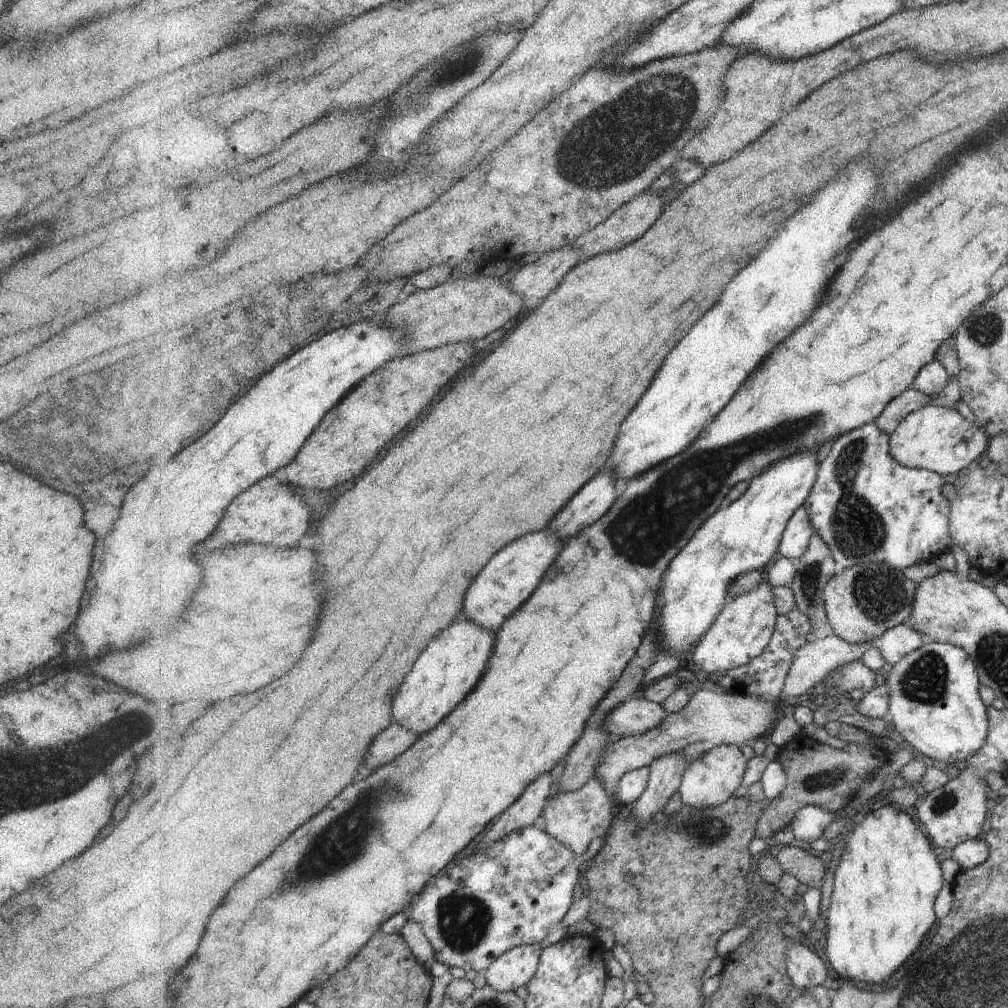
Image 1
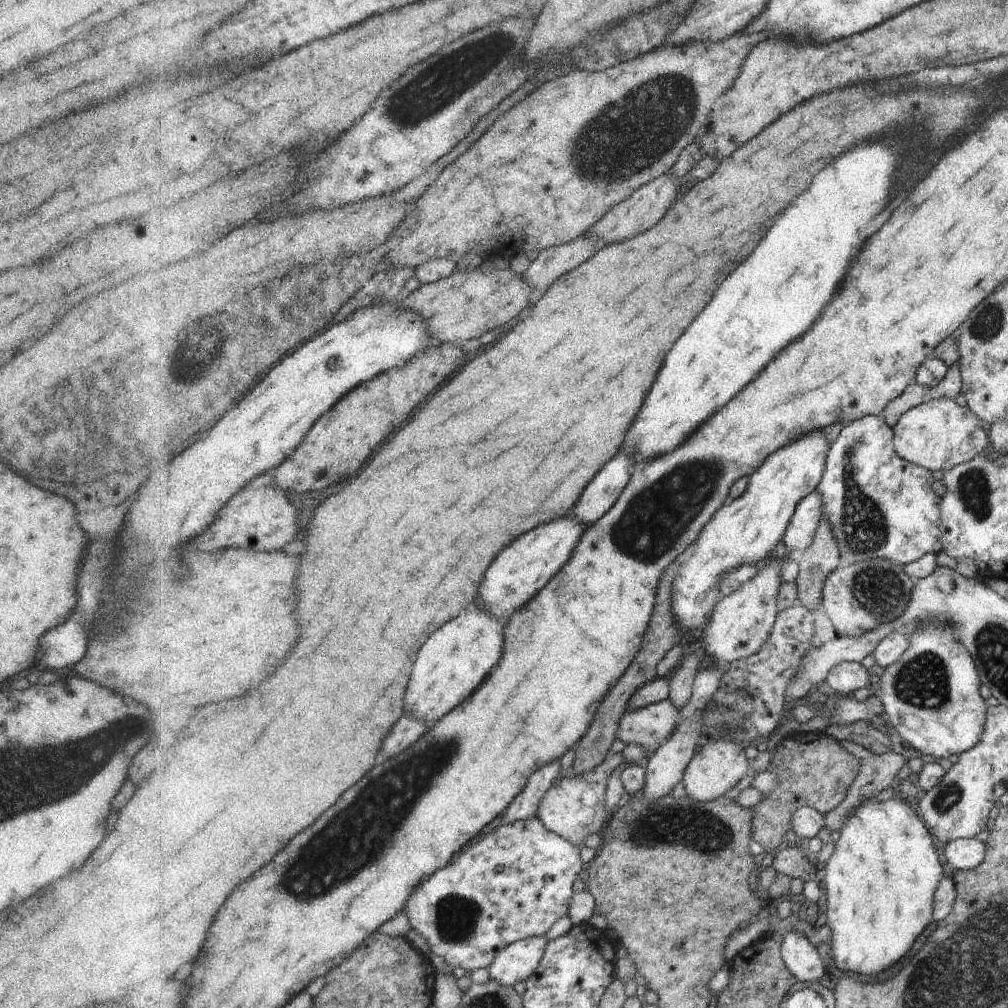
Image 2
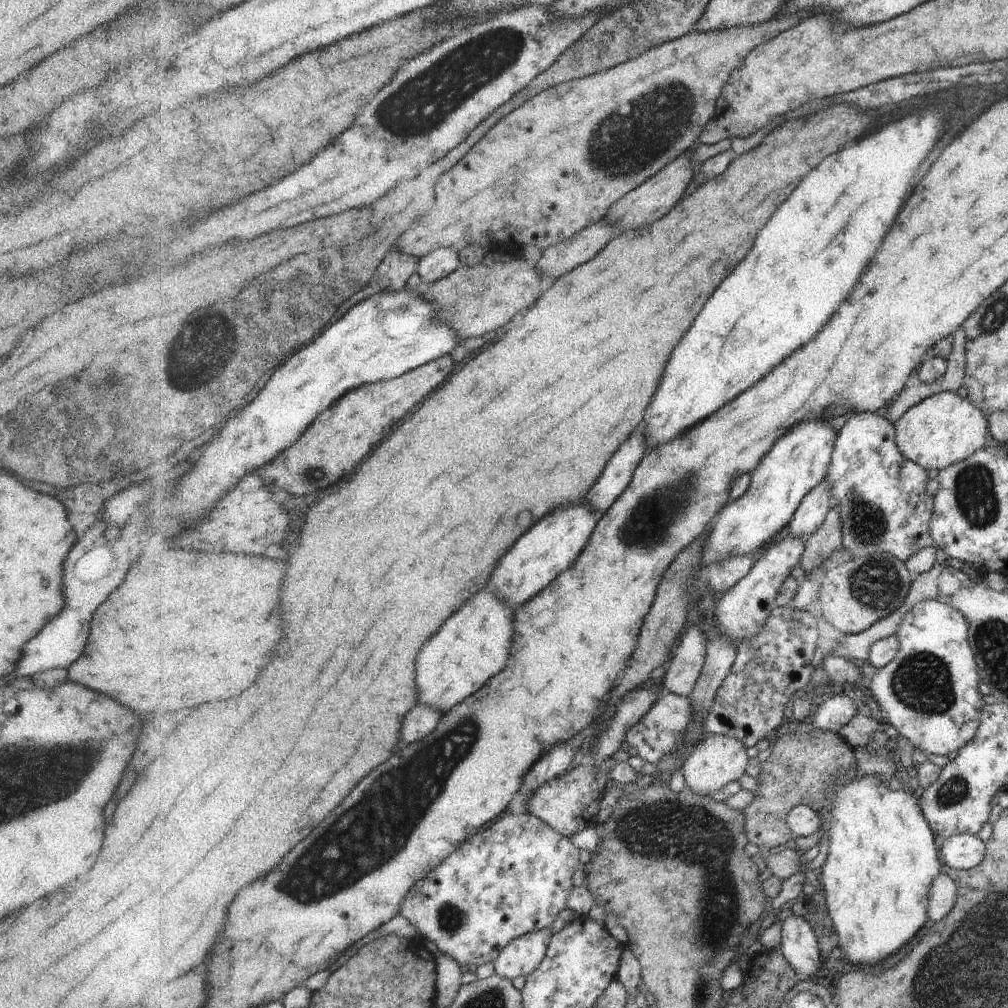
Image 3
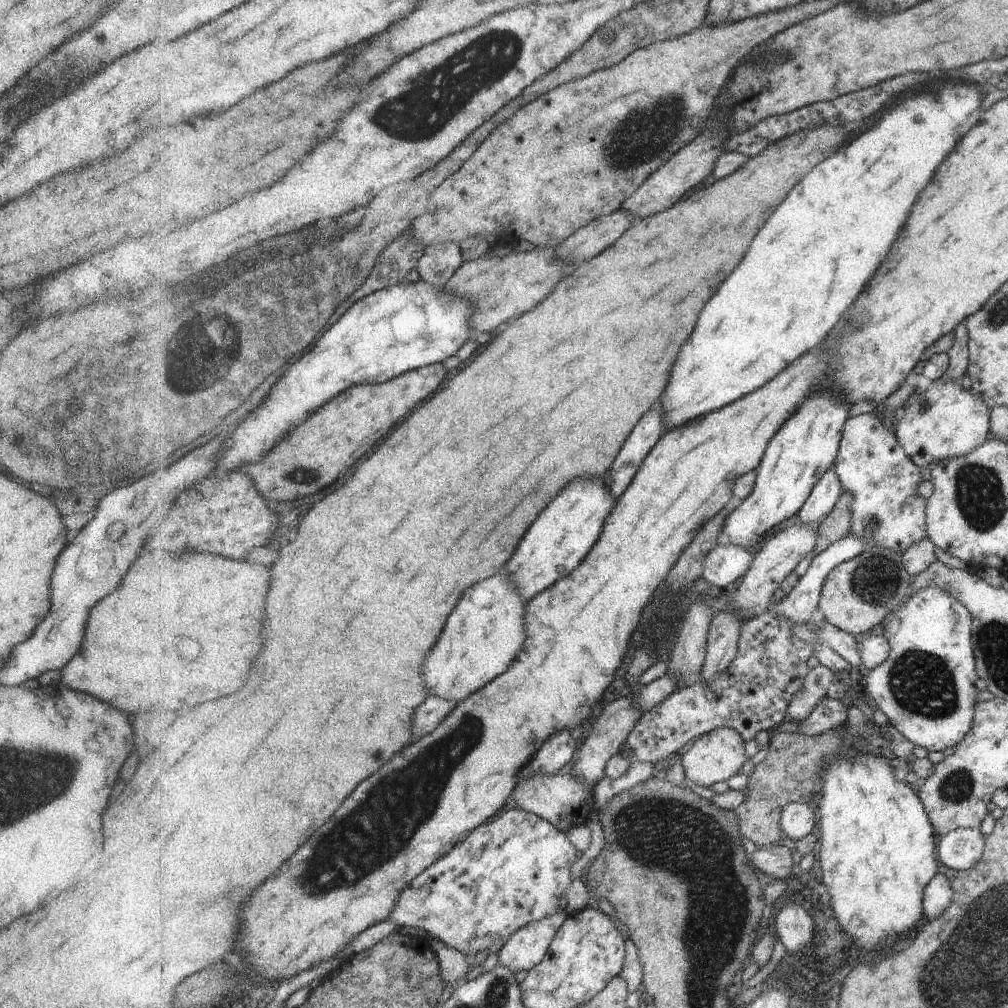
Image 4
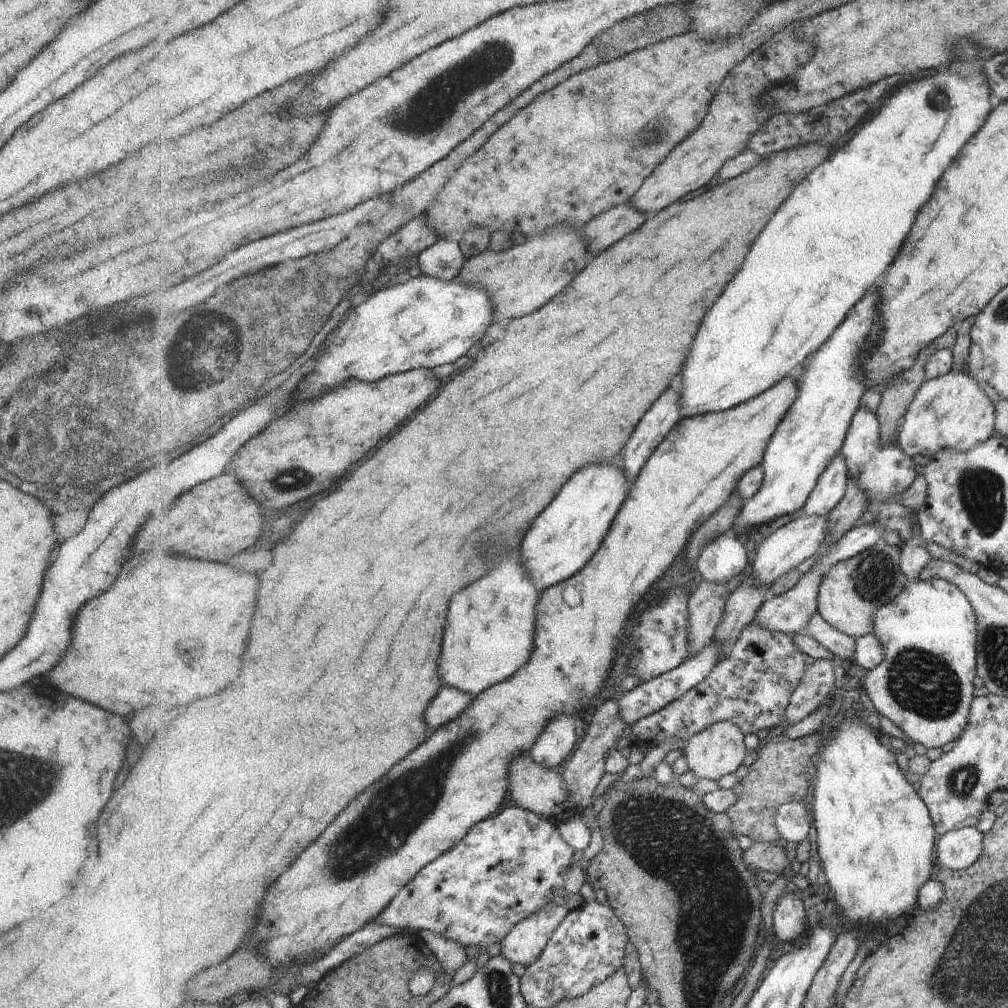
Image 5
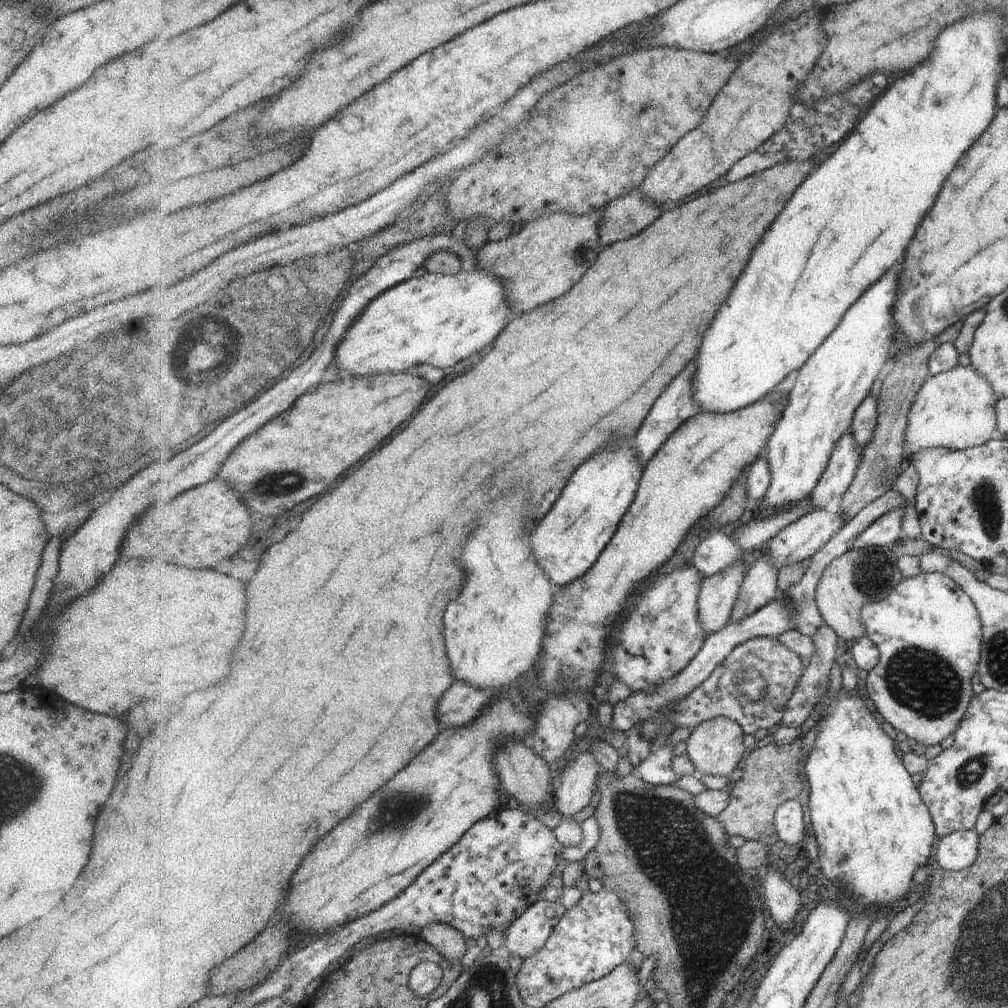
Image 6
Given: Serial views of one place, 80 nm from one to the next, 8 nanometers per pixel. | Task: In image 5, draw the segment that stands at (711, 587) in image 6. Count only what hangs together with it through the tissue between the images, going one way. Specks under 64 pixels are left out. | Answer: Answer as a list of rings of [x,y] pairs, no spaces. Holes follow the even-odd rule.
[[[703,580],[690,596],[690,653],[687,660],[714,642],[715,631],[734,588],[735,584]]]

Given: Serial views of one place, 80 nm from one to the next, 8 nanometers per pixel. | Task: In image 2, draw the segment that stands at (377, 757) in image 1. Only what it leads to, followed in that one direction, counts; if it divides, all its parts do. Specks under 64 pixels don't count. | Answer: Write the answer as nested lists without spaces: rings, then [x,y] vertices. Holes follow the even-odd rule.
[[[403,716],[393,726],[393,730],[387,734],[387,738],[383,740],[381,754],[387,754],[389,758],[401,754],[403,750],[407,750],[407,748],[417,744],[429,732],[430,727],[429,722],[423,722],[423,720],[417,722],[417,720],[409,718],[409,716]]]

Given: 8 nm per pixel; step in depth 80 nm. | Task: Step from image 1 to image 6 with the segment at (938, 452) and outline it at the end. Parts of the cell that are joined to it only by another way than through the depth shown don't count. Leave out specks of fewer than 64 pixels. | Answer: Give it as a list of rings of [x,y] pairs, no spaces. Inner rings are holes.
[[[958,364],[951,370],[932,375],[918,392],[908,418],[906,442],[911,446],[911,456],[925,449],[945,447],[960,451],[995,439],[994,391],[986,378]]]

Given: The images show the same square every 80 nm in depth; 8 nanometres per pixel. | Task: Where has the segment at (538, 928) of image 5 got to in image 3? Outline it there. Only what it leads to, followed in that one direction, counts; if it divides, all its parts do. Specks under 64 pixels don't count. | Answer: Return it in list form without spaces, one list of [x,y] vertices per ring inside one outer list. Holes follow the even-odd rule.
[[[547,926],[515,938],[495,960],[495,973],[509,980],[534,974],[542,966],[554,934],[552,926]]]

